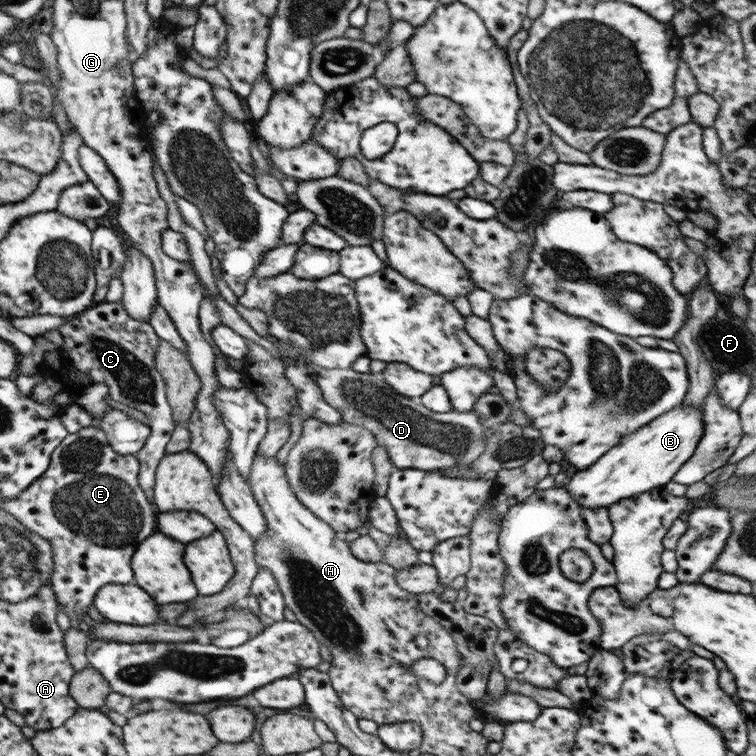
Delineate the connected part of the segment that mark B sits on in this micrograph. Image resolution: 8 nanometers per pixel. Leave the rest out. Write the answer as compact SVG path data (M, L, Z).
M680 404L672 410L653 418L648 424L624 437L616 446L612 447L586 470L578 470L576 474L566 480L565 486L570 494L579 502L582 510L608 508L625 498L632 498L648 492L653 488L664 486L680 470L680 467L695 453L696 447L704 434L703 409Z

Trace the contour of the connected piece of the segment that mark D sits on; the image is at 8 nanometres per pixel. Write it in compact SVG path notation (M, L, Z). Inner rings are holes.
M316 368L312 372L314 382L318 384L319 391L324 400L332 408L340 411L341 420L356 426L363 426L369 430L377 440L377 446L388 451L391 461L398 469L418 470L453 470L459 468L464 471L473 460L476 460L486 446L485 426L481 423L478 412L474 409L468 412L434 412L428 410L422 403L416 404L414 400L405 398L402 394L396 393L386 384L382 373L359 373L353 368L324 369Z

